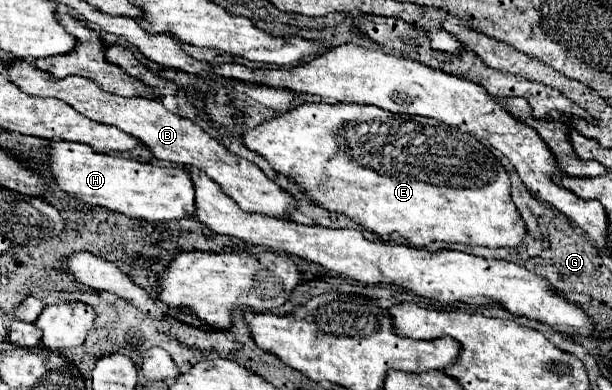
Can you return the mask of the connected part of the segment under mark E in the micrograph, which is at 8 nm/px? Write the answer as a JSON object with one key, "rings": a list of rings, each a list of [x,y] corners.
{"rings":[[[303,103],[245,131],[243,145],[263,155],[277,173],[293,179],[315,205],[343,213],[379,237],[399,235],[413,247],[427,247],[435,241],[517,247],[525,237],[525,223],[513,207],[503,165],[475,137],[435,119],[393,115],[373,105]]]}

